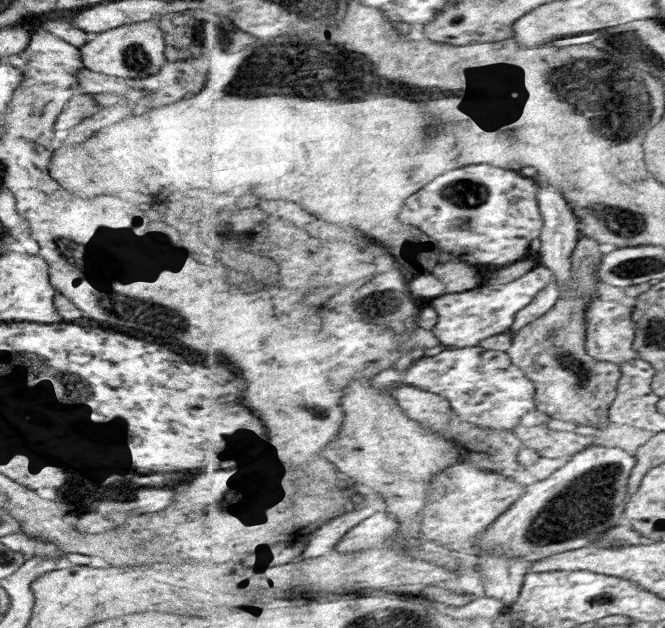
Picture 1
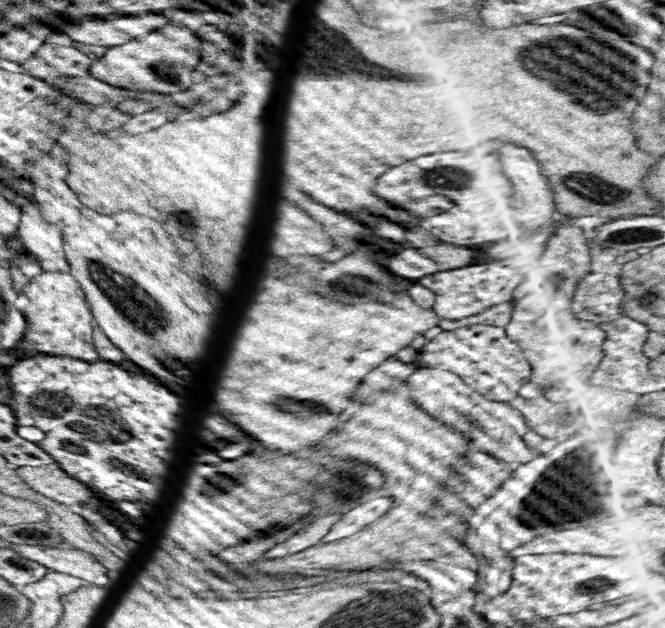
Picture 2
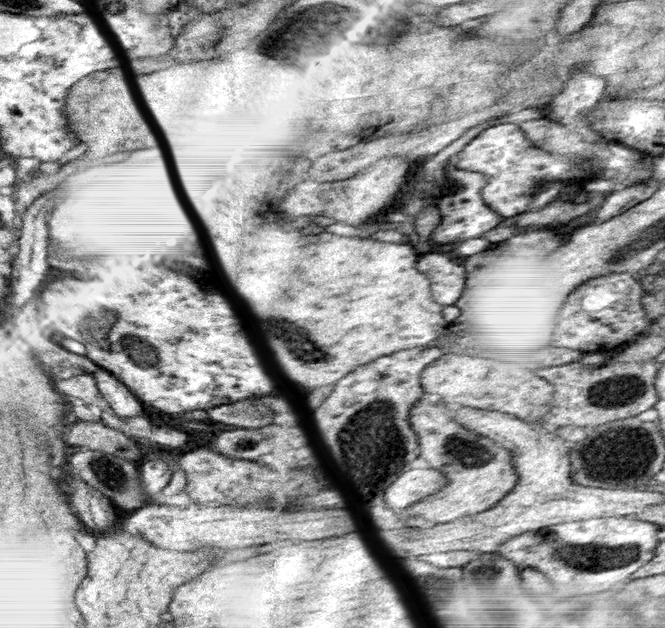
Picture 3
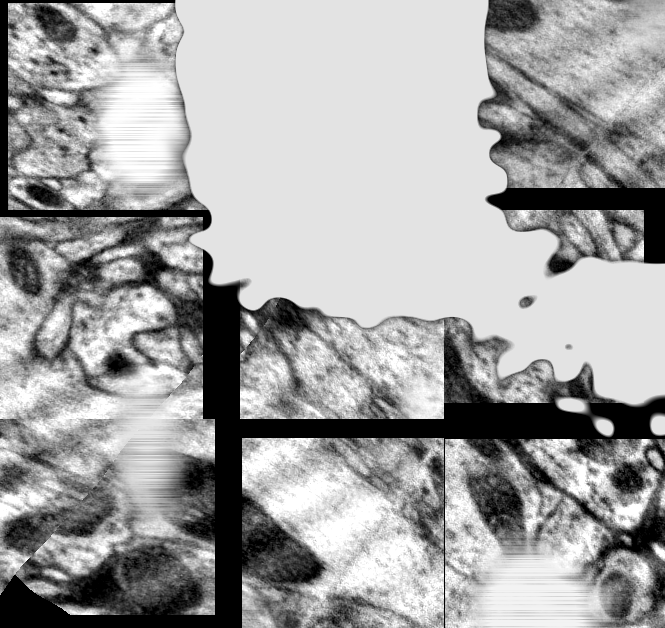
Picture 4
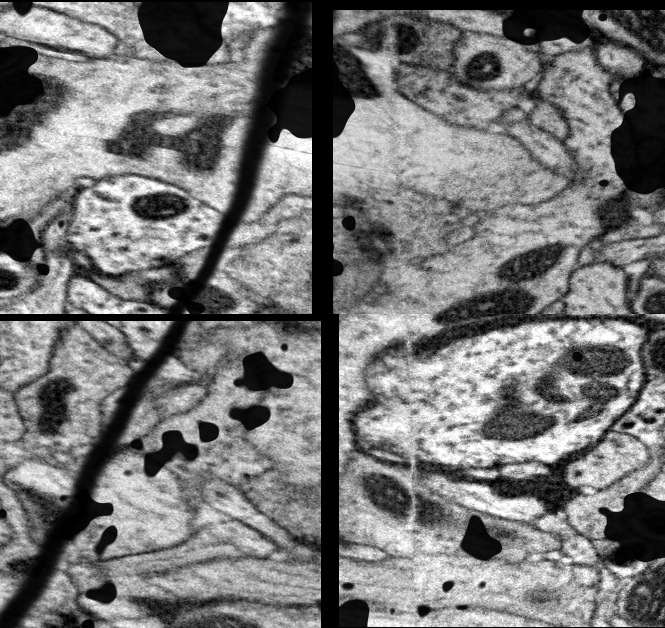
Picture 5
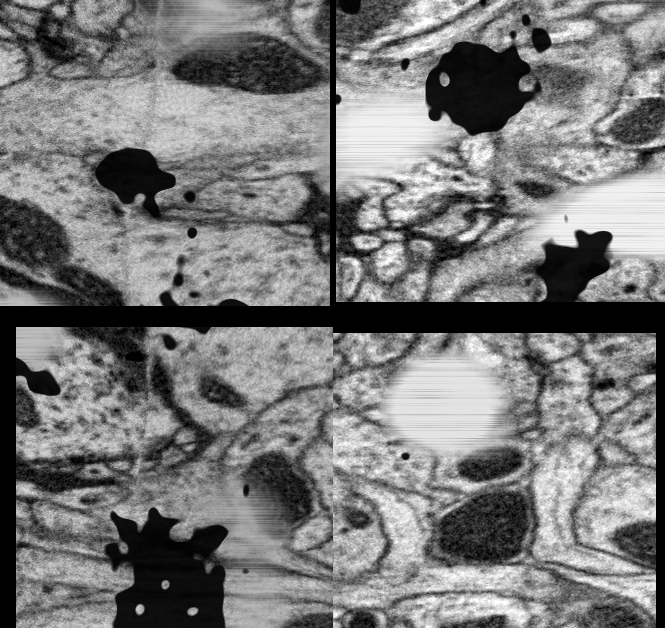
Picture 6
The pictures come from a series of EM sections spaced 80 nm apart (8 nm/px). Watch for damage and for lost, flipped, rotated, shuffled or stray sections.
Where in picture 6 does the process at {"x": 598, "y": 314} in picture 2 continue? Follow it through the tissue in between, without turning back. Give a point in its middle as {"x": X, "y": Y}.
{"x": 546, "y": 345}

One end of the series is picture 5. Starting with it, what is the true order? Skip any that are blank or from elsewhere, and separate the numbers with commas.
5, 1, 2, 4, 6, 3

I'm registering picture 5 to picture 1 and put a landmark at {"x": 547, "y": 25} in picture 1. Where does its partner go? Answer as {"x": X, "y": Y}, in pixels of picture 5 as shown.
{"x": 79, "y": 39}

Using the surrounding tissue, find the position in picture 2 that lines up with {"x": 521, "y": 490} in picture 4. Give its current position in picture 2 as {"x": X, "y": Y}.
{"x": 134, "y": 340}

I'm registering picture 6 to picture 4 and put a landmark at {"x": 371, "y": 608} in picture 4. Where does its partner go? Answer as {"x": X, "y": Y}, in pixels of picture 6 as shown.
{"x": 116, "y": 74}

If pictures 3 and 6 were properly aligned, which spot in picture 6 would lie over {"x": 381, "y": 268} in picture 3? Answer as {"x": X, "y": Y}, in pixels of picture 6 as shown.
{"x": 288, "y": 256}

